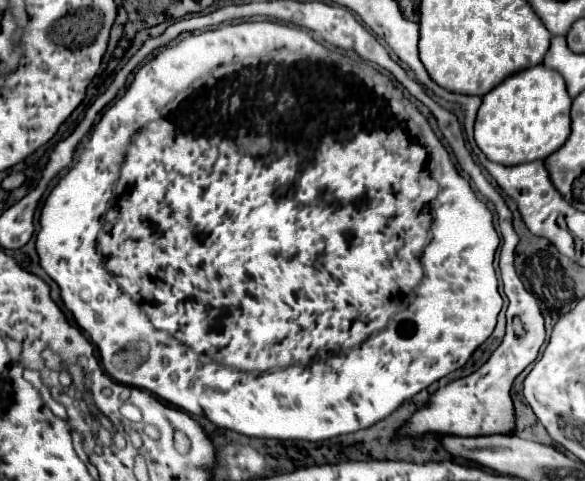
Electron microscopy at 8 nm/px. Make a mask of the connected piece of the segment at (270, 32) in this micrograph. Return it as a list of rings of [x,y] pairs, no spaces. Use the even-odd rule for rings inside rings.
[[[267,20],[245,21],[182,37],[136,71],[124,95],[102,113],[102,119],[80,141],[78,151],[76,163],[54,185],[40,211],[40,231],[36,235],[40,267],[52,281],[56,279],[64,307],[84,329],[84,335],[98,347],[104,371],[112,379],[146,389],[192,417],[206,417],[220,429],[258,439],[324,441],[354,433],[382,421],[406,399],[460,369],[494,331],[502,297],[492,267],[500,243],[492,225],[492,213],[456,171],[448,151],[430,129],[428,119],[412,107],[402,89],[372,65],[352,61],[320,45],[304,28]],[[208,137],[220,137],[220,141],[208,145]],[[220,383],[236,385],[226,395],[226,391],[220,391]]]

